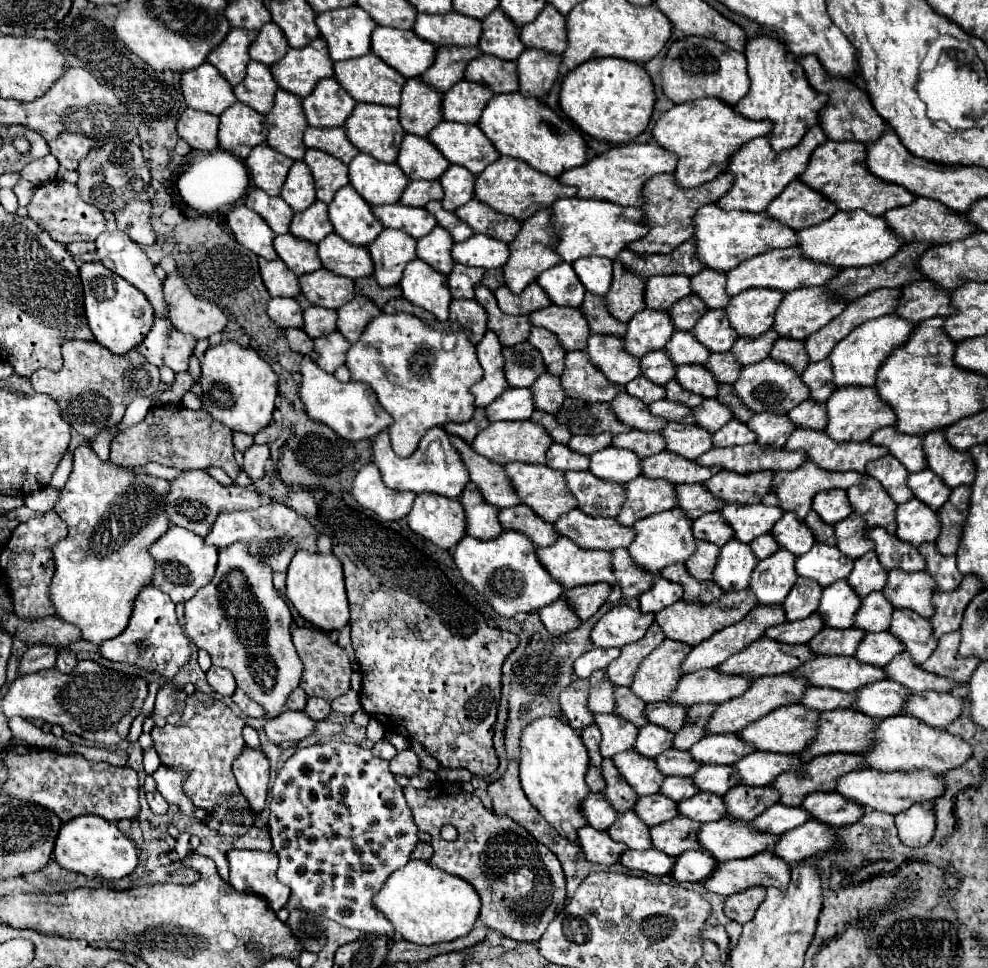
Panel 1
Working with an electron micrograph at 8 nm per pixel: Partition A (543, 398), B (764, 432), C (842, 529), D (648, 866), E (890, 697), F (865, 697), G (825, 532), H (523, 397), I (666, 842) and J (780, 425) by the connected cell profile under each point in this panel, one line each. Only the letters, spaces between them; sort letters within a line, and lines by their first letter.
A
B J
C
D
E F
G
H
I

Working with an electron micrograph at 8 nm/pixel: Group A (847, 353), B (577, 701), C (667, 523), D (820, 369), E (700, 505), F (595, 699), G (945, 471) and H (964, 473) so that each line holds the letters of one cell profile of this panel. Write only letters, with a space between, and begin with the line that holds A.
A
B
C
D
E
F
G H

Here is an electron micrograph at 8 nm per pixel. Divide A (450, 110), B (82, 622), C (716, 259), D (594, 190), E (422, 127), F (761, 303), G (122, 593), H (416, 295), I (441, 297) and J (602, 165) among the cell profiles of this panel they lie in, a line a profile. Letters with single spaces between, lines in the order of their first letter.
A
B G
C
D J
E
F
H I

